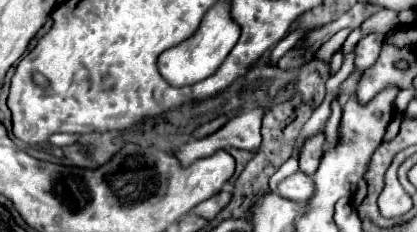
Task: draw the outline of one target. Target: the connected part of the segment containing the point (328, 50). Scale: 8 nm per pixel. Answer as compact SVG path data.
M344 28L344 30L340 30L340 32L336 32L328 42L324 42L324 44L314 52L314 58L316 58L316 60L322 60L322 62L330 62L332 56L340 50L340 46L342 46L342 42L346 40L348 34L350 34L350 28Z

